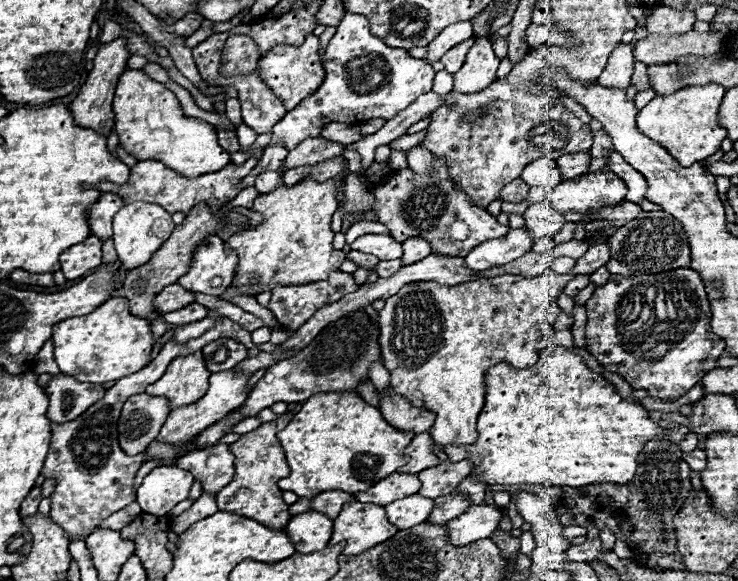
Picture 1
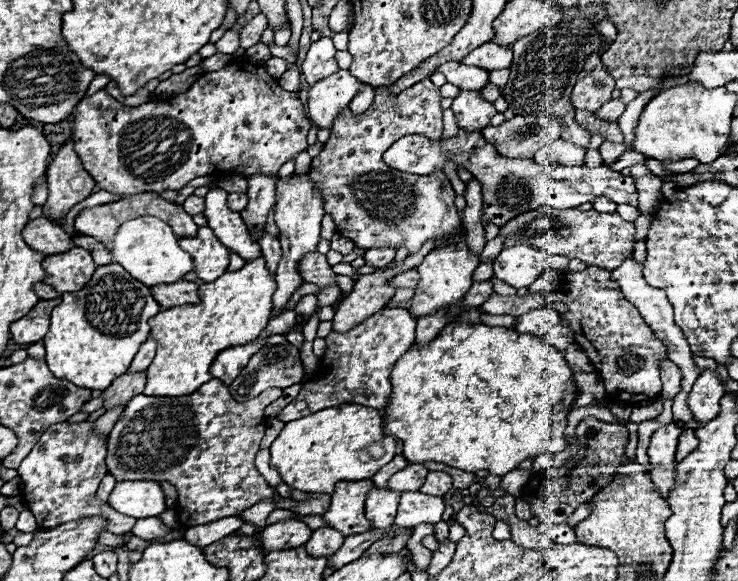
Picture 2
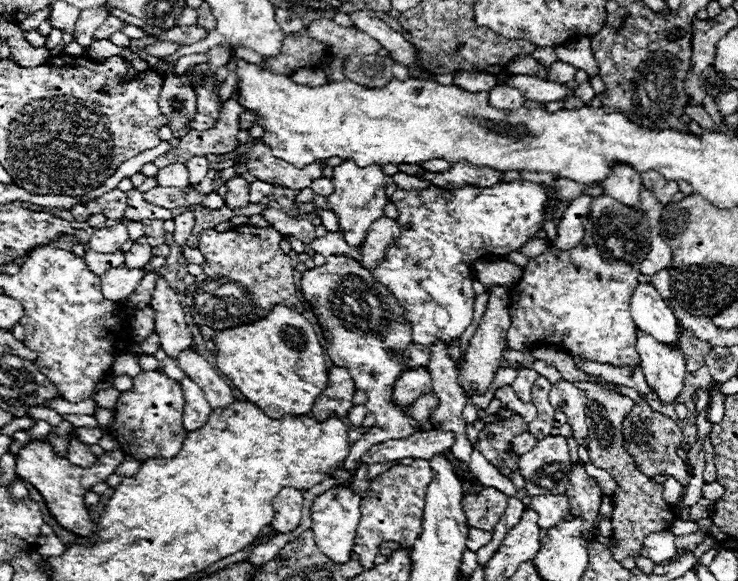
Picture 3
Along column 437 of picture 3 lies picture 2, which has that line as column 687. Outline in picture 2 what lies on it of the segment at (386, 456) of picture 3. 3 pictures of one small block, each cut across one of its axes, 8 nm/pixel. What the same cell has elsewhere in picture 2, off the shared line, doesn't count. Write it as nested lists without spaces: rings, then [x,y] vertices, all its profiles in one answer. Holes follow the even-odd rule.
[[[686,428],[686,430],[680,434],[680,438],[678,438],[676,462],[682,462],[682,460],[688,456],[688,452],[696,450],[696,446],[698,446],[698,438],[694,436],[694,430],[688,430],[688,428]]]

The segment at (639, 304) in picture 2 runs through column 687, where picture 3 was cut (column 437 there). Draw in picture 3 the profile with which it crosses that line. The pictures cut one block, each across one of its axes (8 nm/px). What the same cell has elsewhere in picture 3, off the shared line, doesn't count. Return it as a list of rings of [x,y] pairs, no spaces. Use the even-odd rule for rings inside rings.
[[[436,342],[436,344],[432,346],[430,364],[428,364],[426,368],[428,368],[430,374],[432,374],[432,394],[438,398],[438,406],[432,410],[432,424],[434,424],[434,428],[444,428],[446,432],[454,432],[454,434],[456,434],[454,448],[450,448],[450,450],[454,450],[454,456],[456,456],[458,460],[462,460],[462,462],[464,462],[464,468],[466,468],[466,466],[468,466],[468,460],[470,460],[470,452],[472,452],[472,448],[474,448],[474,446],[468,442],[468,438],[466,438],[466,432],[464,432],[466,422],[462,420],[462,410],[464,410],[464,406],[468,404],[468,396],[464,394],[464,390],[462,390],[462,388],[458,386],[458,382],[456,382],[456,362],[450,360],[450,356],[448,356],[448,344]]]

